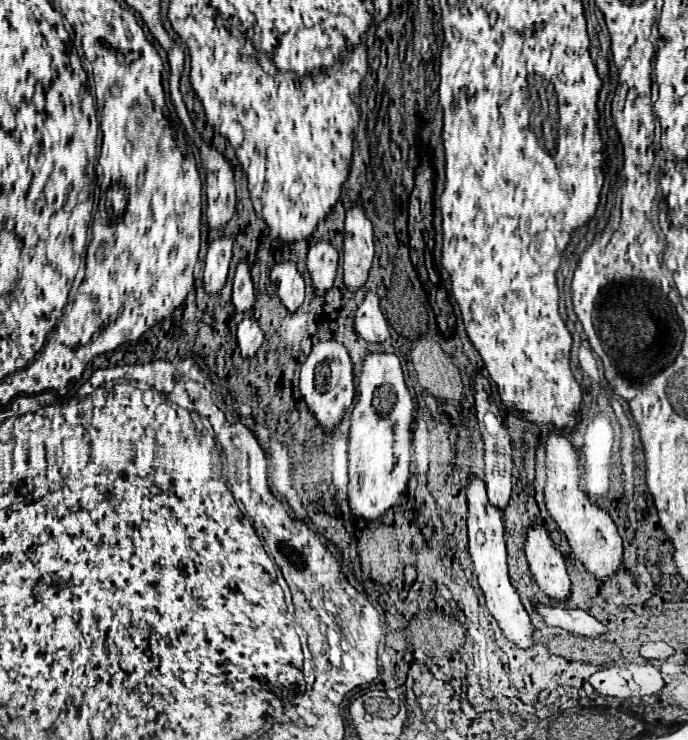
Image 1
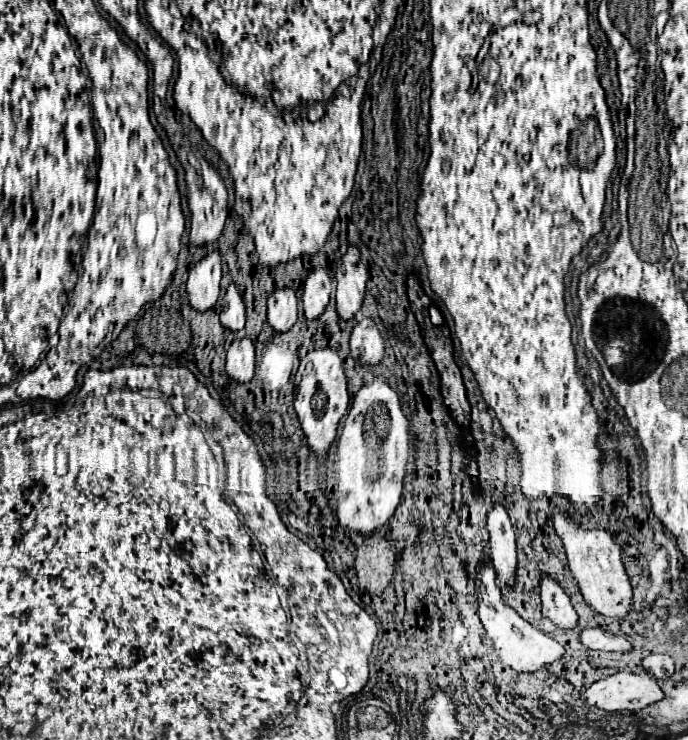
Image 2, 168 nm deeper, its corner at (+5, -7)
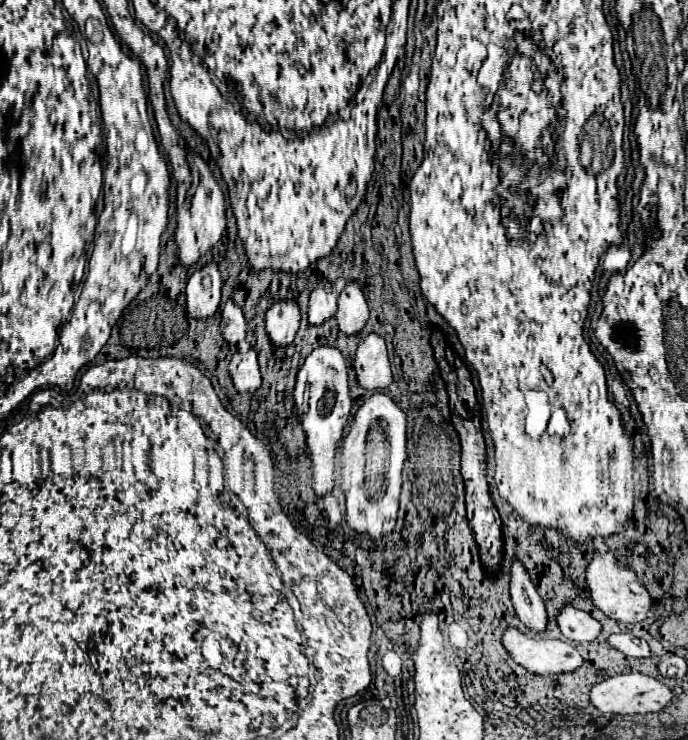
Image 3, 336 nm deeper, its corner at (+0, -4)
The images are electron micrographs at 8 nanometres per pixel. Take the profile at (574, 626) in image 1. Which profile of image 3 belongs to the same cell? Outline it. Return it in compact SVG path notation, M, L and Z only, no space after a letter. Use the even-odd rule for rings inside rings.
M627 633L611 635L611 637L609 637L609 643L611 643L615 649L623 651L625 655L629 655L629 657L637 657L637 659L651 657L651 651L649 651L647 641L637 639L637 637L633 637L633 635L627 635Z

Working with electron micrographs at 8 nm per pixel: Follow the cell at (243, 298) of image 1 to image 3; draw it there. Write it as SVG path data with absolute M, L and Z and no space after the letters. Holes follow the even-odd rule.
M229 299L223 307L223 319L221 319L221 335L227 343L241 343L245 339L245 317L243 311L235 305L233 299Z

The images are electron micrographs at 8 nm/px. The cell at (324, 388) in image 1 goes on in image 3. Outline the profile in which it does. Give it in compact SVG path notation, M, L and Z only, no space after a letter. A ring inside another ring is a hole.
M317 347L307 355L305 363L297 373L295 383L297 413L301 427L307 437L307 449L313 461L313 491L323 497L333 489L333 463L335 449L343 437L343 427L351 413L351 397L347 387L347 365L345 357L337 347Z

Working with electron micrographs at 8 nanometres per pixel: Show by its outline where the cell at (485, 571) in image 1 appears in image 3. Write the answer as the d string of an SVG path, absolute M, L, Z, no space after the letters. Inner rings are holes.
M513 627L505 631L503 645L515 663L537 675L573 673L583 665L583 657L569 643L541 637L531 639Z

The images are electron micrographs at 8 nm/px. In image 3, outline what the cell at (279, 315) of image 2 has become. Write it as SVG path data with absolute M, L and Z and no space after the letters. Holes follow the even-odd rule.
M277 301L269 307L265 317L265 327L271 343L275 347L287 347L293 343L299 329L301 313L295 301Z

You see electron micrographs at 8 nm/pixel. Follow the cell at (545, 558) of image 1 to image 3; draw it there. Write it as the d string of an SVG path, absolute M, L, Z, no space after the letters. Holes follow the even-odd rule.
M563 607L561 615L557 617L557 623L561 633L573 643L591 643L601 633L601 623L597 619L573 607Z

